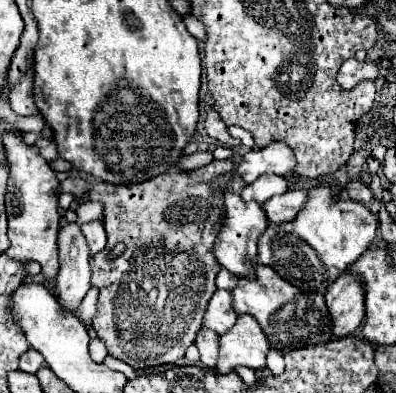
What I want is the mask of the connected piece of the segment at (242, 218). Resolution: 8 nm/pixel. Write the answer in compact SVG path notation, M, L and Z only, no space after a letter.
M226 191L224 197L226 197L224 199L224 203L226 203L226 223L224 223L220 235L214 243L216 259L230 273L254 281L254 261L258 257L258 239L268 229L268 217L256 201L246 203L246 201L242 201L240 195L236 195L232 191Z

